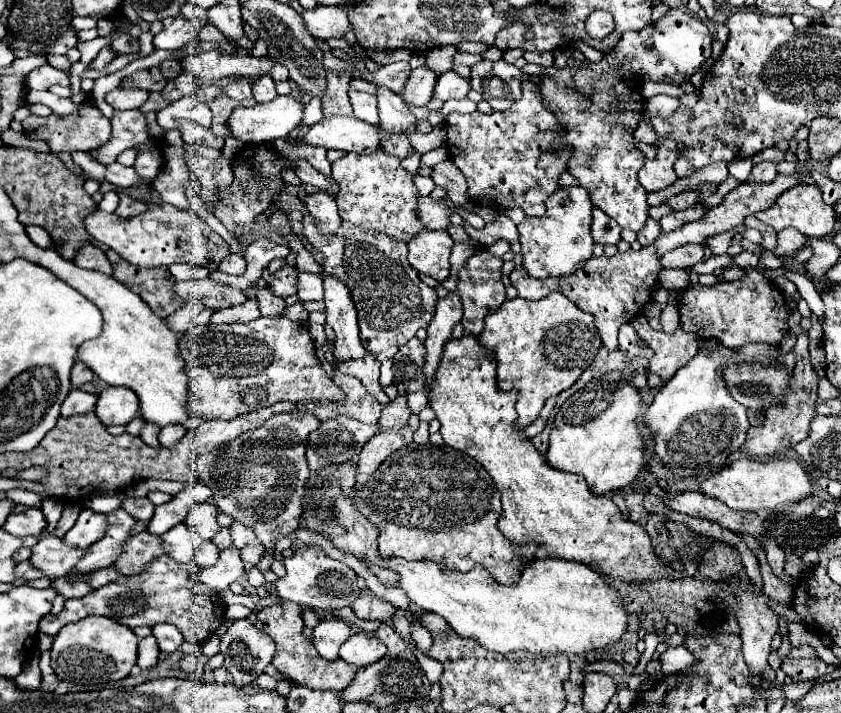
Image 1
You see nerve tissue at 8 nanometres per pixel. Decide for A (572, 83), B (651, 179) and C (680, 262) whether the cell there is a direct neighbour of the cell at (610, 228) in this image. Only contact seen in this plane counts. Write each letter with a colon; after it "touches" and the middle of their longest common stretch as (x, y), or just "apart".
A: touches (608, 216)
B: apart
C: apart

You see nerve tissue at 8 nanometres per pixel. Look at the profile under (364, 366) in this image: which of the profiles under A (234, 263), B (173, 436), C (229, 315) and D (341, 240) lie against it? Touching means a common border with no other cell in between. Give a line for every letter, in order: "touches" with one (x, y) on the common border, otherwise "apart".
A: apart
B: apart
C: apart
D: touches (379, 368)

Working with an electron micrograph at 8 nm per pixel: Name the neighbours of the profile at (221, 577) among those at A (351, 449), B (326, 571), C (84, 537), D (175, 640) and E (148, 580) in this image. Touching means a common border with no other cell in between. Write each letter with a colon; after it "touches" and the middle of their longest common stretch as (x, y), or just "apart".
A: apart
B: apart
C: apart
D: apart
E: touches (205, 584)

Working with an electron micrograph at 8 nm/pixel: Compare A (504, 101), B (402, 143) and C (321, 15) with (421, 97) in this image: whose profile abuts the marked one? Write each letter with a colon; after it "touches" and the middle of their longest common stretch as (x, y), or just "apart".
A: apart
B: apart
C: apart

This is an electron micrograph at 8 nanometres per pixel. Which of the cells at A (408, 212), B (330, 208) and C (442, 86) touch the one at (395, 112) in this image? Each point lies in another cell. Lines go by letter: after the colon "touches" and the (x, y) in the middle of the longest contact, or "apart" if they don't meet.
A: apart
B: apart
C: apart

